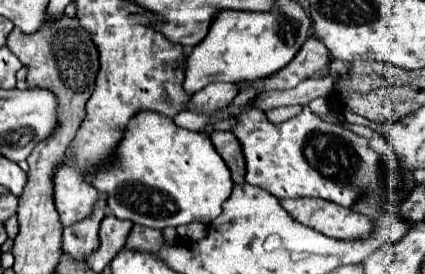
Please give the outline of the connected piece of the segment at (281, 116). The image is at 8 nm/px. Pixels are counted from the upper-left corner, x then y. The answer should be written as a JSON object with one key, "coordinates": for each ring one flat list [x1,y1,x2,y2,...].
{"coordinates":[[302,105,278,107,278,109,270,109,270,111,266,111,266,117,268,117,268,121,274,121,274,125,276,125,276,123,284,123,284,121,296,117,300,111,302,111]]}

